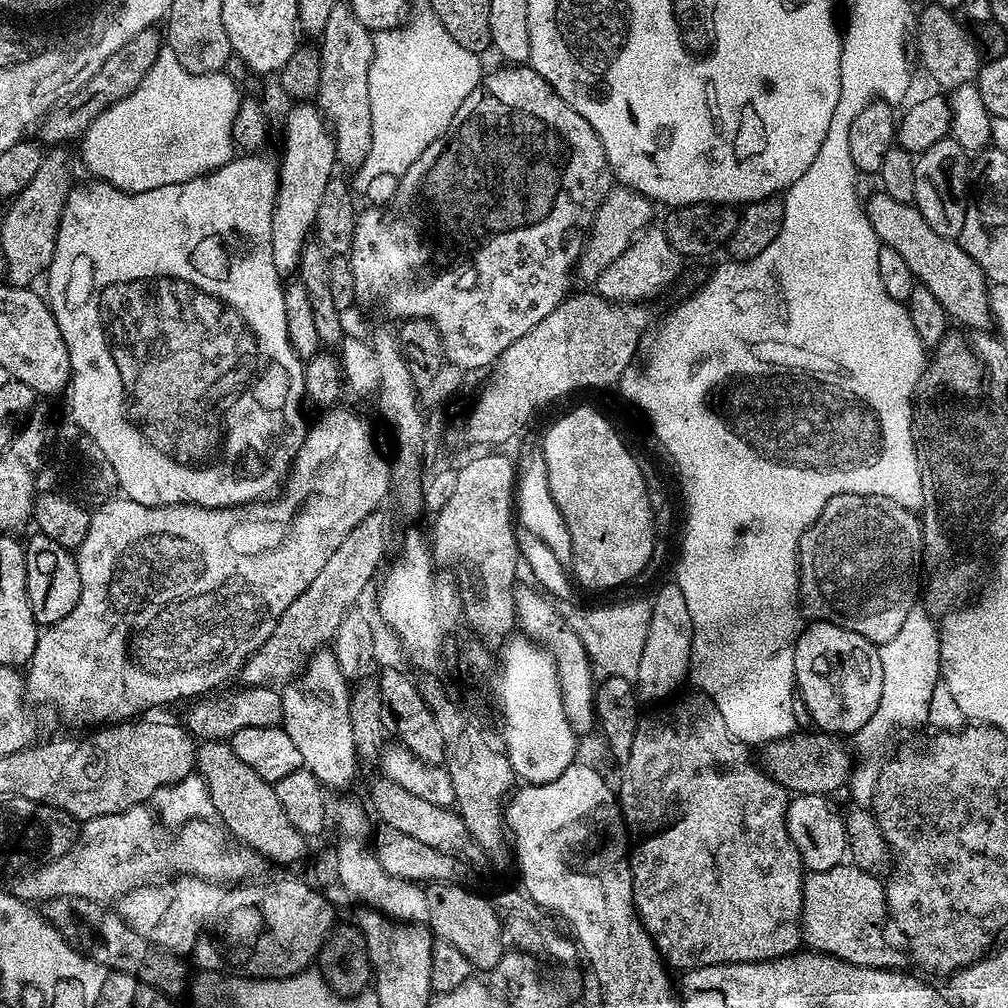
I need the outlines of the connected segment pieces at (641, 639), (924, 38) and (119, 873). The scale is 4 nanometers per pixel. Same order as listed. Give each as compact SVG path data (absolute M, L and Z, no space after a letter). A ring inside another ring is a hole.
M632 600L626 604L608 604L605 608L568 608L562 612L564 622L588 651L588 658L604 676L617 676L635 681L640 656L650 626L651 603Z
M934 2L920 12L920 17L914 20L914 36L916 32L916 48L920 51L920 64L928 71L928 76L937 84L940 90L951 90L971 84L980 75L982 67L982 57L972 41L971 31L967 27L963 28L955 20L953 13L949 9L938 6Z
M148 804L130 806L118 814L83 821L79 838L66 854L13 875L16 877L6 888L14 898L29 902L67 896L115 902L144 884L178 876L197 876L229 886L251 881L262 865L261 857L233 839L227 831L217 828L208 820L193 820L173 830L162 823Z

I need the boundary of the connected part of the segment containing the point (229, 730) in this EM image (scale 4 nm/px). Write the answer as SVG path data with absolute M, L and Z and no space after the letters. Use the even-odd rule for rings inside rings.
M267 683L250 684L232 688L229 692L217 691L197 699L196 704L182 719L183 727L192 733L197 741L222 740L227 741L238 730L246 730L246 726L266 726L278 728L284 723L282 714L282 698L277 689L268 688Z

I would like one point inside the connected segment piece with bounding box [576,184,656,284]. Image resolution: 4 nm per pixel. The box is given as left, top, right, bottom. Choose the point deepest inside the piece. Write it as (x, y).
(624, 213)

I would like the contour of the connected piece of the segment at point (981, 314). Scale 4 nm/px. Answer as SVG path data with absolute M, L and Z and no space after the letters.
M876 190L869 200L867 197L864 212L868 216L870 226L874 226L874 234L880 240L881 245L895 249L899 256L903 257L903 261L915 276L915 283L919 287L930 290L930 294L934 294L934 298L938 298L942 310L946 310L955 323L957 320L958 323L965 324L968 330L988 330L993 327L994 321L988 297L990 282L984 277L982 266L978 266L978 262L974 262L974 258L970 258L970 254L966 254L964 247L955 239L943 237L932 229L914 203L897 202L895 198L890 198L890 194L886 194L882 190Z

